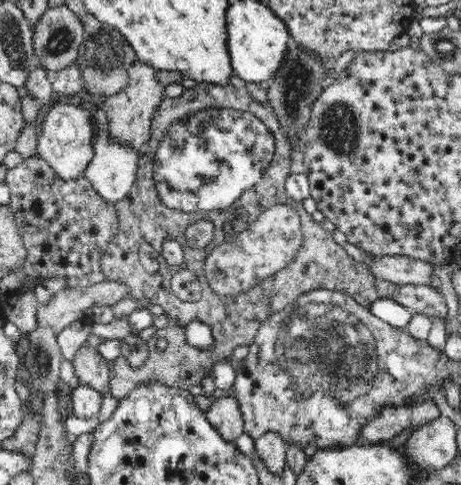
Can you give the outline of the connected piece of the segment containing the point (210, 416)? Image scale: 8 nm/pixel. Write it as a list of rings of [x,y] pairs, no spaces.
[[[234,396],[221,397],[210,405],[206,412],[206,419],[219,432],[222,438],[233,442],[245,433],[241,407]]]

